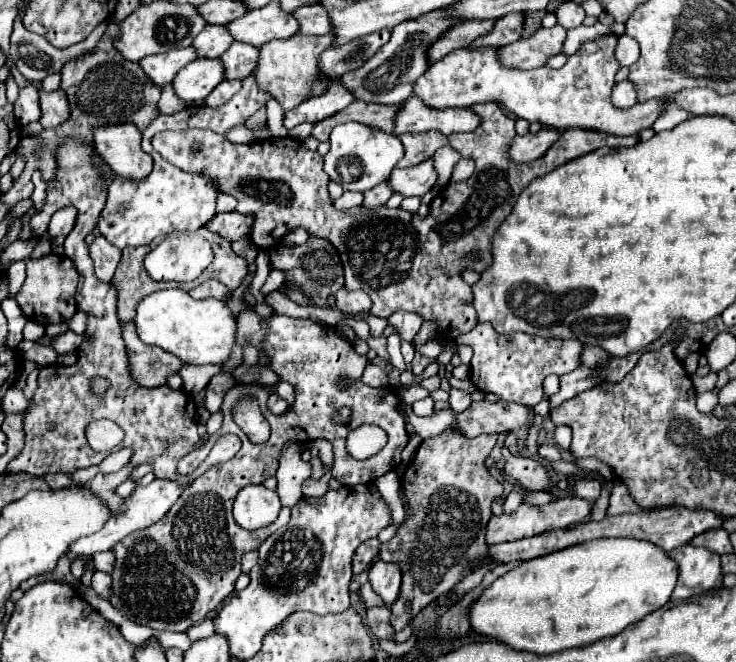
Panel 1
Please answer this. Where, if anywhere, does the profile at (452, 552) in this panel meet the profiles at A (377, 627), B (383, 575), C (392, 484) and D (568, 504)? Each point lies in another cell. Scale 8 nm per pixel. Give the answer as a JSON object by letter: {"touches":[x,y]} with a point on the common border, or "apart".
{"A":{"touches":[390,619]},"B":{"touches":[401,577]},"C":{"touches":[399,480]},"D":{"touches":[485,531]}}

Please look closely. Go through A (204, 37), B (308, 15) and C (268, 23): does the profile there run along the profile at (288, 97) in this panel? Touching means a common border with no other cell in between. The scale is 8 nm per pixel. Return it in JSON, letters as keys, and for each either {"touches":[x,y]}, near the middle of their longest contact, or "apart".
{"A":"apart","B":{"touches":[312,34]},"C":{"touches":[276,39]}}

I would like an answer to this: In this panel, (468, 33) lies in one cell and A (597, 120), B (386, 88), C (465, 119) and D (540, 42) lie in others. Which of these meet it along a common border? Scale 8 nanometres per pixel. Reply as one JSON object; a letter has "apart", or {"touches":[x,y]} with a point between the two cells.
{"A":{"touches":[448,53]},"B":{"touches":[434,41]},"C":"apart","D":"apart"}

